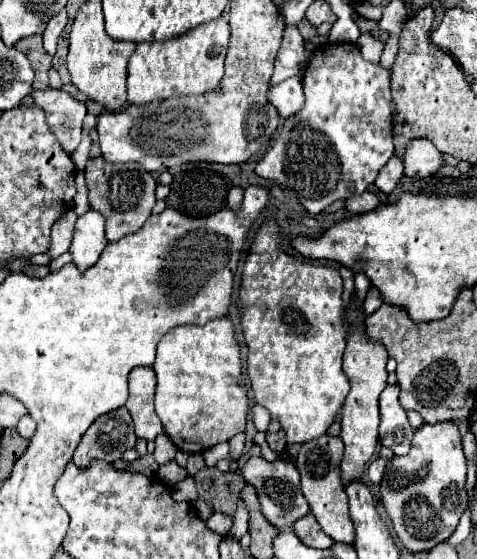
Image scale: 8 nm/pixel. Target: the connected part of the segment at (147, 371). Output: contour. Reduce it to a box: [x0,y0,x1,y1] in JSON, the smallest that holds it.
[125,368,163,440]

